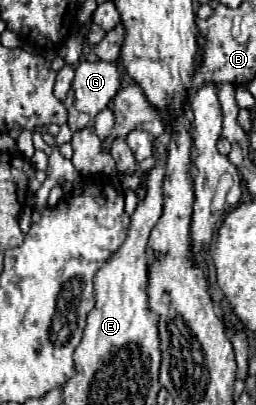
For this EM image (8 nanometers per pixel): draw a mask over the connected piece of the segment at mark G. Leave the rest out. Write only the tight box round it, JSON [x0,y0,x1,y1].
[65,61,121,131]

